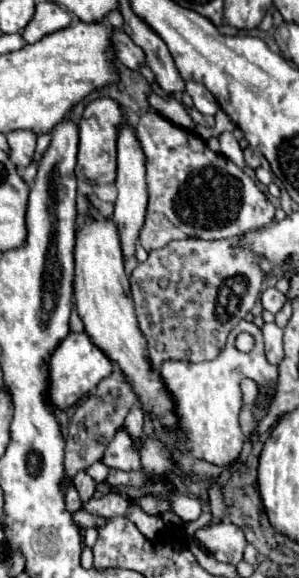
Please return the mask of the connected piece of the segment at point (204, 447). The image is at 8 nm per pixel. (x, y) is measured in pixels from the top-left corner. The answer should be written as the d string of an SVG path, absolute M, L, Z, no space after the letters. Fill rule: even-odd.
M240 321L236 329L228 335L228 343L224 351L214 361L202 361L202 363L188 363L188 361L164 361L162 363L162 379L170 393L176 399L176 411L180 415L180 429L182 437L174 439L174 433L168 433L166 429L156 431L156 439L148 439L142 445L142 469L144 471L114 471L110 469L108 483L112 485L134 485L142 487L146 483L146 477L150 473L158 473L162 477L168 477L168 473L174 469L170 463L172 449L180 449L182 453L192 455L194 459L204 459L214 465L230 465L238 459L242 445L246 441L240 423L238 413L242 407L242 395L240 395L240 381L246 379L246 373L266 373L272 365L266 361L264 355L264 343L262 343L262 331L248 321ZM238 333L250 333L254 337L254 349L250 353L242 353L236 349L234 341Z

